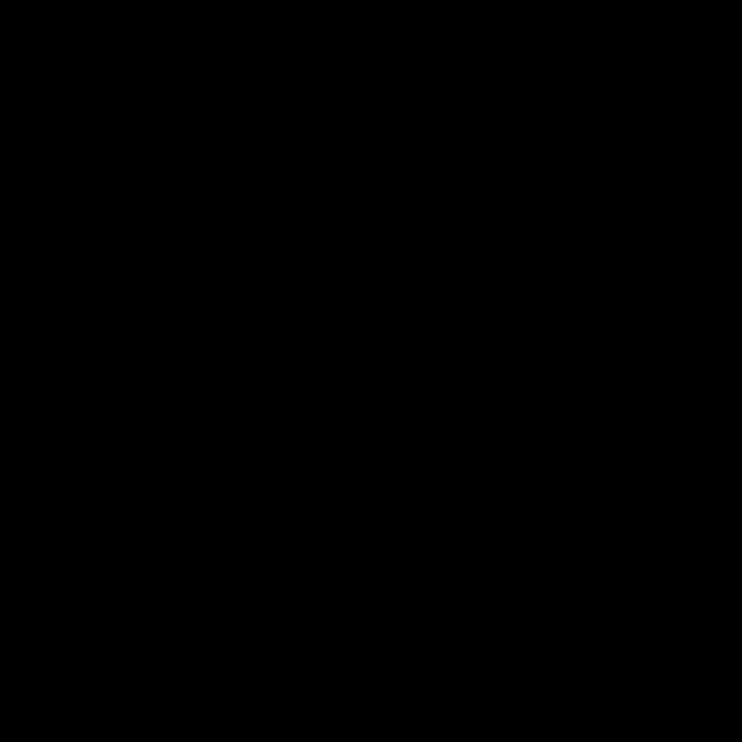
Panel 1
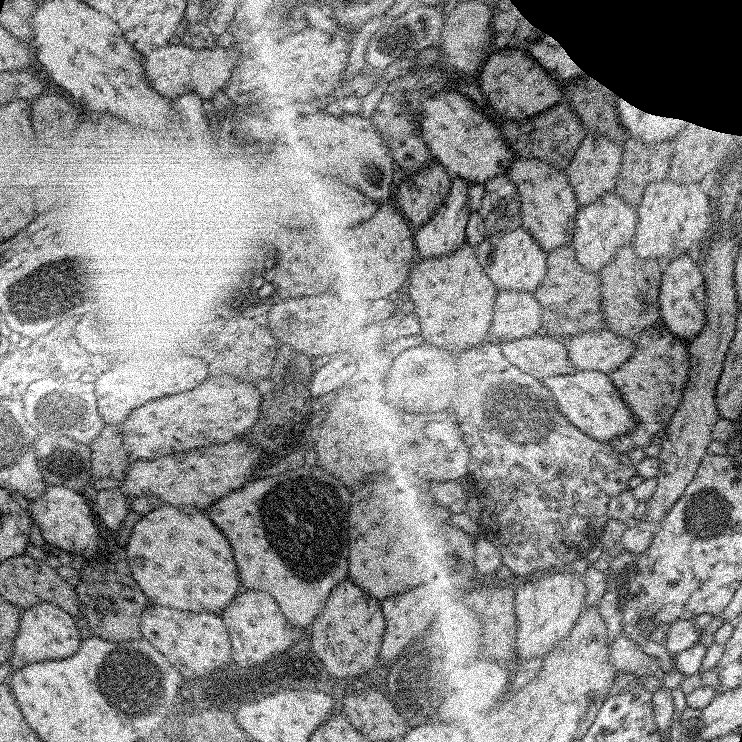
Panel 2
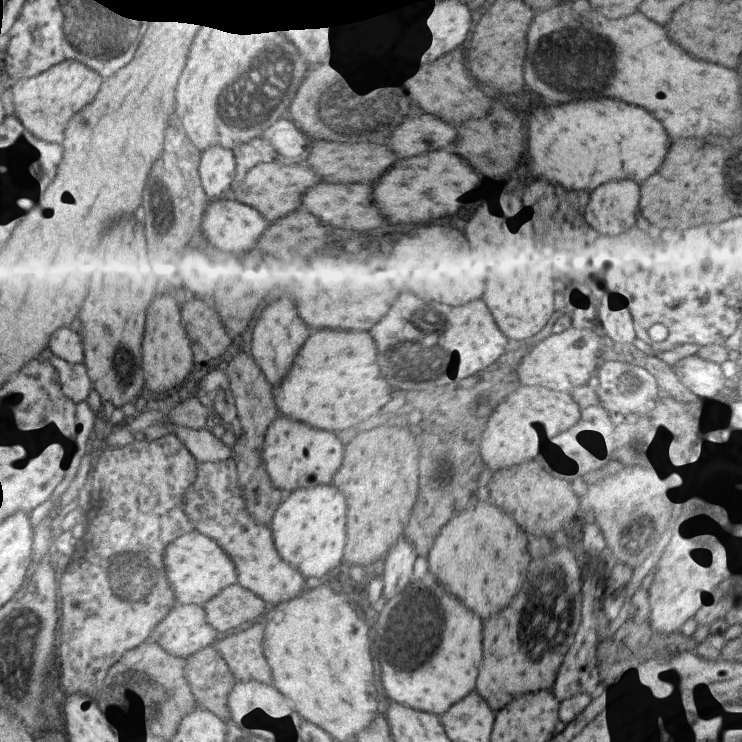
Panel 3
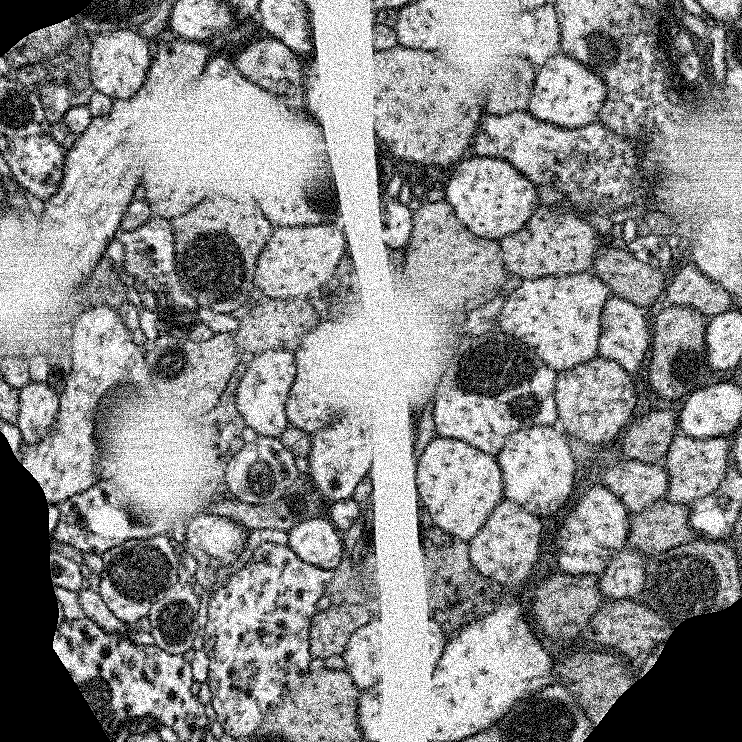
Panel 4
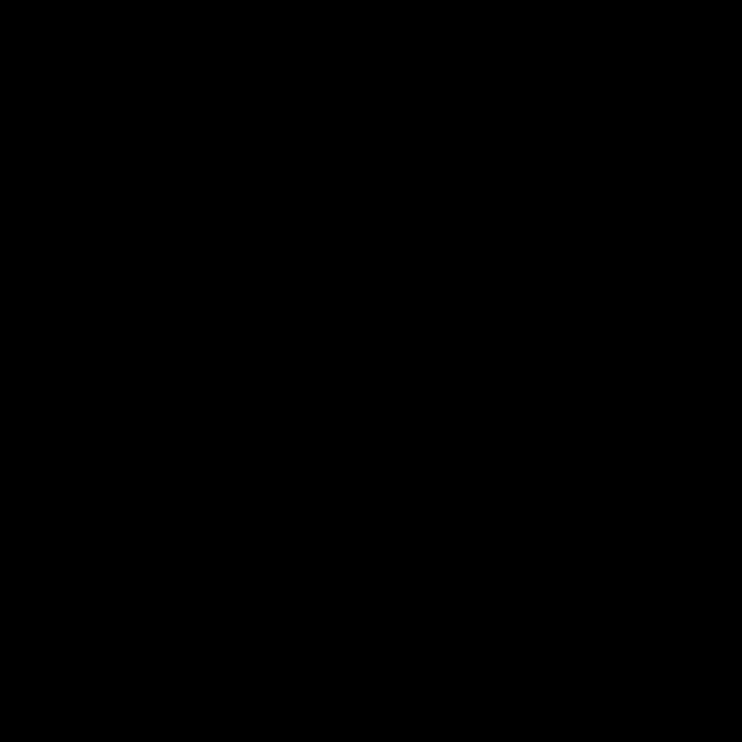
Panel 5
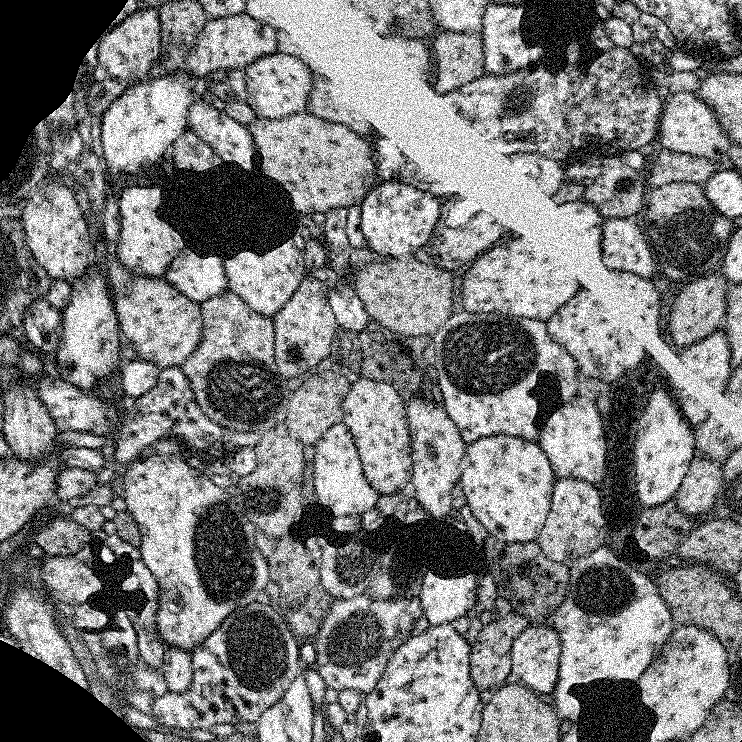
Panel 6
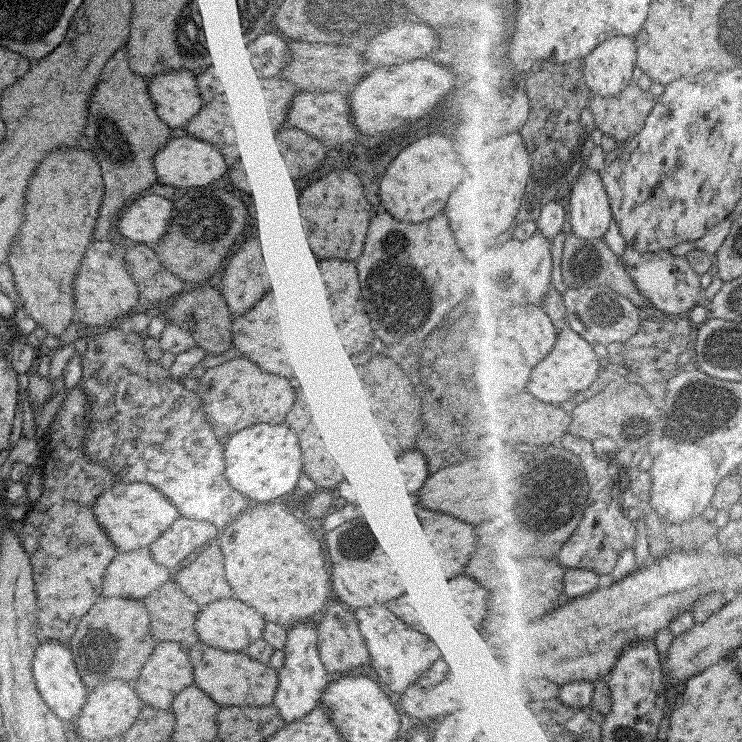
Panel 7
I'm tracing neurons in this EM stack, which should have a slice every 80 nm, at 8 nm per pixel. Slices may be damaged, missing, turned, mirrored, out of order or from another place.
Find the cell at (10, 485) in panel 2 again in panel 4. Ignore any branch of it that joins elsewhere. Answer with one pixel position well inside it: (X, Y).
(217, 541)

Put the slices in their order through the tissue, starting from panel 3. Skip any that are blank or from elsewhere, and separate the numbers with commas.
3, 4, 7, 6, 2

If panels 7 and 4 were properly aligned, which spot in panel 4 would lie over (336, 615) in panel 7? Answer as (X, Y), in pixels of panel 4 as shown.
(298, 91)

